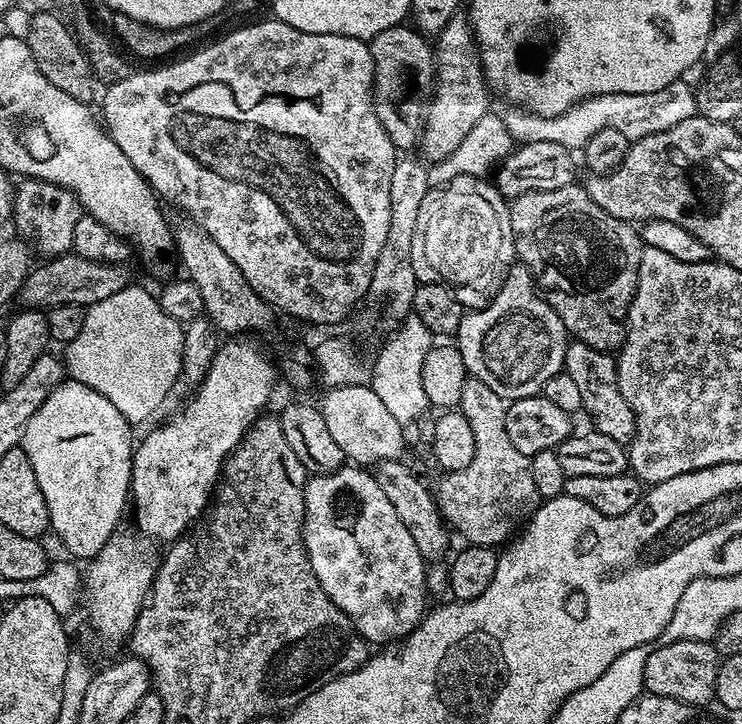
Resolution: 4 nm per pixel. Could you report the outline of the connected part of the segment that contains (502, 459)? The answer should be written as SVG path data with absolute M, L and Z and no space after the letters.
M484 412L478 413L472 420L476 445L470 466L466 466L466 470L441 475L440 489L437 487L434 492L441 516L453 529L456 527L472 546L503 545L531 517L542 500L530 474L529 457L518 454L510 443L504 415L496 414L492 425L484 424L487 420Z

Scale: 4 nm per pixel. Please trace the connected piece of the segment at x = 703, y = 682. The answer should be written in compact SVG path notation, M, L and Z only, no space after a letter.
M669 640L661 643L653 647L646 658L644 692L654 696L669 696L689 706L711 705L716 698L721 663L722 656L715 643L707 640Z

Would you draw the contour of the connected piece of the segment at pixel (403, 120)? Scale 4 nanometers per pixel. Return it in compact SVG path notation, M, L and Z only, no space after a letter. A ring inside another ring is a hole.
M403 23L390 26L390 30L382 30L367 41L374 62L372 91L378 122L382 122L382 130L386 130L390 142L398 150L404 150L411 144L413 147L419 141L422 135L422 116L416 112L399 112L396 103L415 80L420 80L421 86L428 89L434 84L434 48L429 41L427 44L423 39L427 40L415 27Z

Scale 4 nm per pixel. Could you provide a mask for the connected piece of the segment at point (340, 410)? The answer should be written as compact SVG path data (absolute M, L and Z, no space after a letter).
M368 384L338 385L329 387L324 401L318 404L322 418L326 418L326 427L338 446L342 446L345 457L356 466L375 466L383 460L398 460L404 452L405 425L386 410Z

